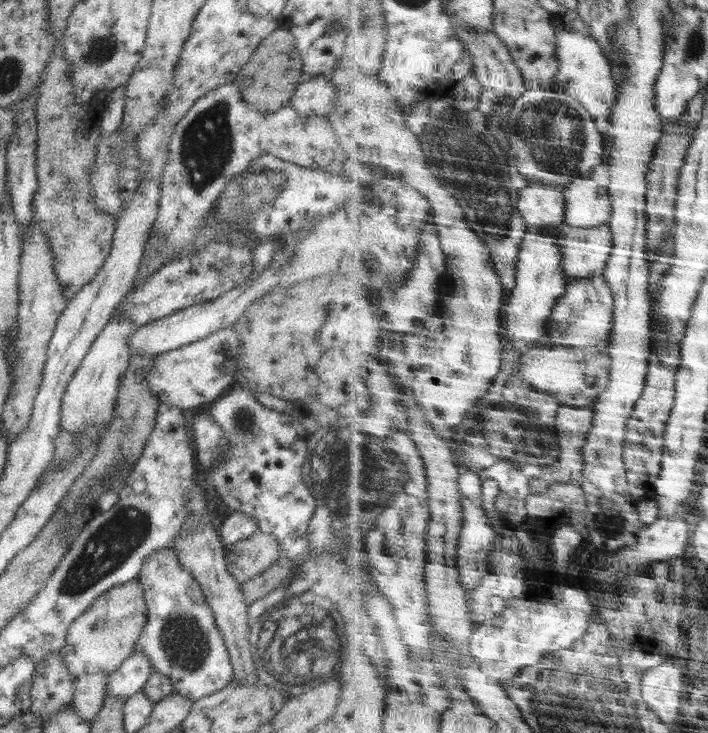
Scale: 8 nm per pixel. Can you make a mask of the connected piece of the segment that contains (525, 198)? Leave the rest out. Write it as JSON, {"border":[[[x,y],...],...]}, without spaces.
{"border":[[[530,183],[520,190],[518,209],[522,211],[529,229],[560,225],[567,220],[567,194],[550,184]]]}

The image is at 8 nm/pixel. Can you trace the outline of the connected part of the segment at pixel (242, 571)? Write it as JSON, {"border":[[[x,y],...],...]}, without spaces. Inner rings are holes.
{"border":[[[258,532],[229,546],[227,557],[229,573],[246,583],[281,559],[281,547],[273,534]]]}

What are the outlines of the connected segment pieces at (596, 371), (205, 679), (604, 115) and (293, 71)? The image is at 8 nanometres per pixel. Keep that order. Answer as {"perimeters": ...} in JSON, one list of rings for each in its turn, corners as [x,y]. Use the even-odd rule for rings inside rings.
{"perimeters":[[[[610,345],[586,348],[553,346],[532,348],[522,358],[518,375],[540,391],[556,396],[562,404],[571,407],[591,406],[598,402],[602,392],[609,388],[613,357]]],[[[163,549],[160,553],[148,558],[137,577],[143,588],[145,608],[147,611],[146,624],[138,642],[132,650],[134,653],[144,653],[152,661],[153,672],[168,677],[172,682],[174,693],[188,697],[191,701],[201,699],[223,690],[231,684],[234,677],[230,655],[222,633],[216,626],[214,613],[206,604],[202,589],[190,571],[181,566],[174,552]]],[[[568,10],[566,14],[555,14],[552,23],[558,31],[560,73],[556,90],[574,97],[599,120],[610,118],[618,102],[617,79],[612,68],[612,60],[592,35],[591,28],[577,10]]],[[[283,28],[276,29],[272,37],[266,38],[256,48],[250,61],[243,67],[235,83],[239,86],[240,94],[250,99],[262,113],[272,113],[288,105],[294,90],[299,85],[298,78],[303,74],[303,63],[294,45],[293,36]]]]}

